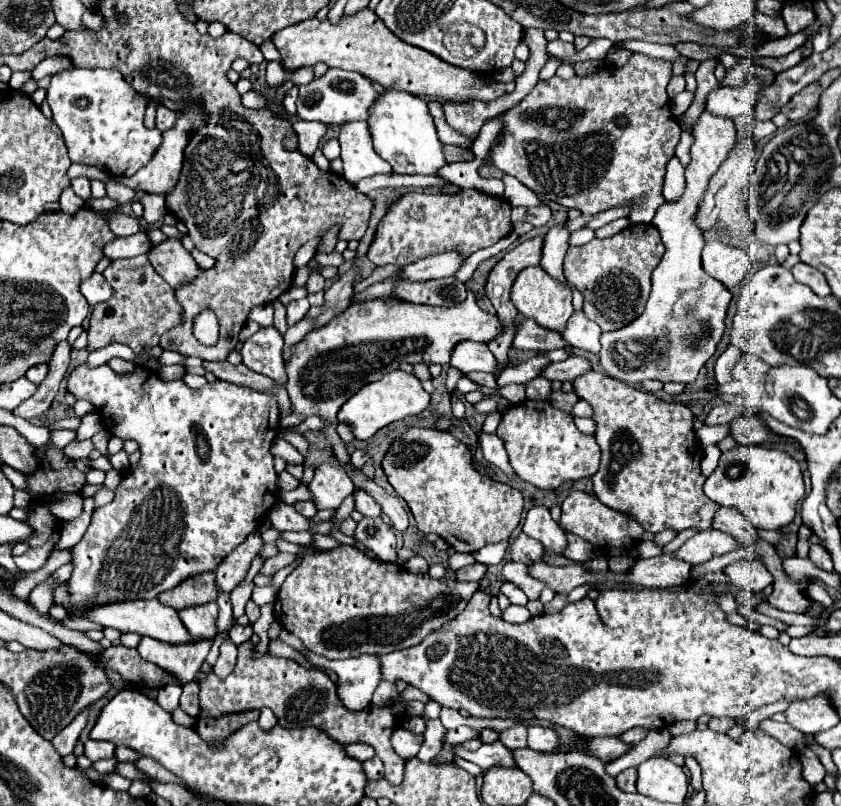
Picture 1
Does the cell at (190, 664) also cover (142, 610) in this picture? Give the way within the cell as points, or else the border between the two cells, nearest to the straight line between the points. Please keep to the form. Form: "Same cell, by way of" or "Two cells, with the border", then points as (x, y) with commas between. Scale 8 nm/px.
Two cells, with the border (142, 637), (157, 639), (159, 642), (165, 644), (170, 643), (171, 646), (183, 646), (188, 643), (195, 643), (201, 641), (202, 639)

